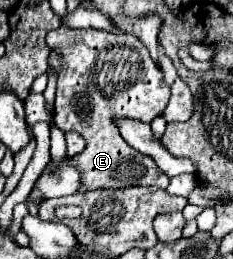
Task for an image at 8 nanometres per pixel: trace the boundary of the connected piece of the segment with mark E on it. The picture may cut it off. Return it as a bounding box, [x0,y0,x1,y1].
[47,25,169,193]

